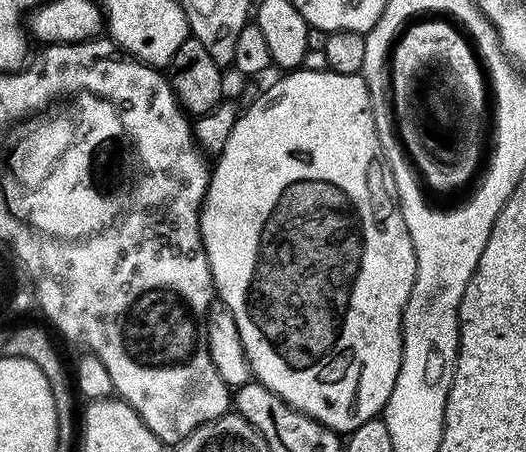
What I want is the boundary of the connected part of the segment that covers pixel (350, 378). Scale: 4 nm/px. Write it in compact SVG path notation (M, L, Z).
M323 67L305 68L284 72L280 81L273 82L247 110L238 114L228 141L211 169L211 181L204 196L203 209L199 212L199 230L211 268L214 292L219 301L221 299L227 304L225 309L236 325L236 335L251 368L251 377L299 413L320 421L334 433L349 435L361 427L361 423L382 414L395 386L403 358L403 308L407 306L411 288L415 285L415 252L405 219L398 204L392 200L392 190L371 189L371 168L379 153L381 133L375 124L369 87L357 73L341 75Z

